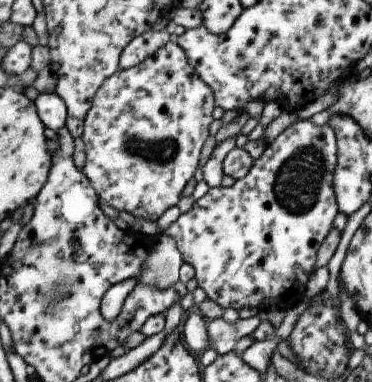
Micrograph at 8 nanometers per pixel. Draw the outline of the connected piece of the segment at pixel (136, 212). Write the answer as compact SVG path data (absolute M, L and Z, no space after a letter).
M168 41L152 56L128 70L118 69L96 91L84 119L82 140L86 161L82 172L108 206L126 211L141 220L157 221L168 208L176 206L182 190L200 166L200 150L209 137L214 94L212 88L194 72L186 53Z

